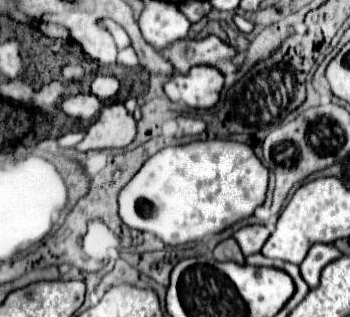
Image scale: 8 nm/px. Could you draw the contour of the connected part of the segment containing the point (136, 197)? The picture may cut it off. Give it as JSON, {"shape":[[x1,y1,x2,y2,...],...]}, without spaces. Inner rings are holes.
{"shape":[[207,139,193,141,179,147,165,147,153,157,149,157,137,175,119,193,119,217,121,221,139,231,149,231,157,235,167,245,183,245,199,241,203,237,221,233,233,223,247,219,253,211,263,205,267,193,269,171,257,159,247,143,227,141,227,139]]}

